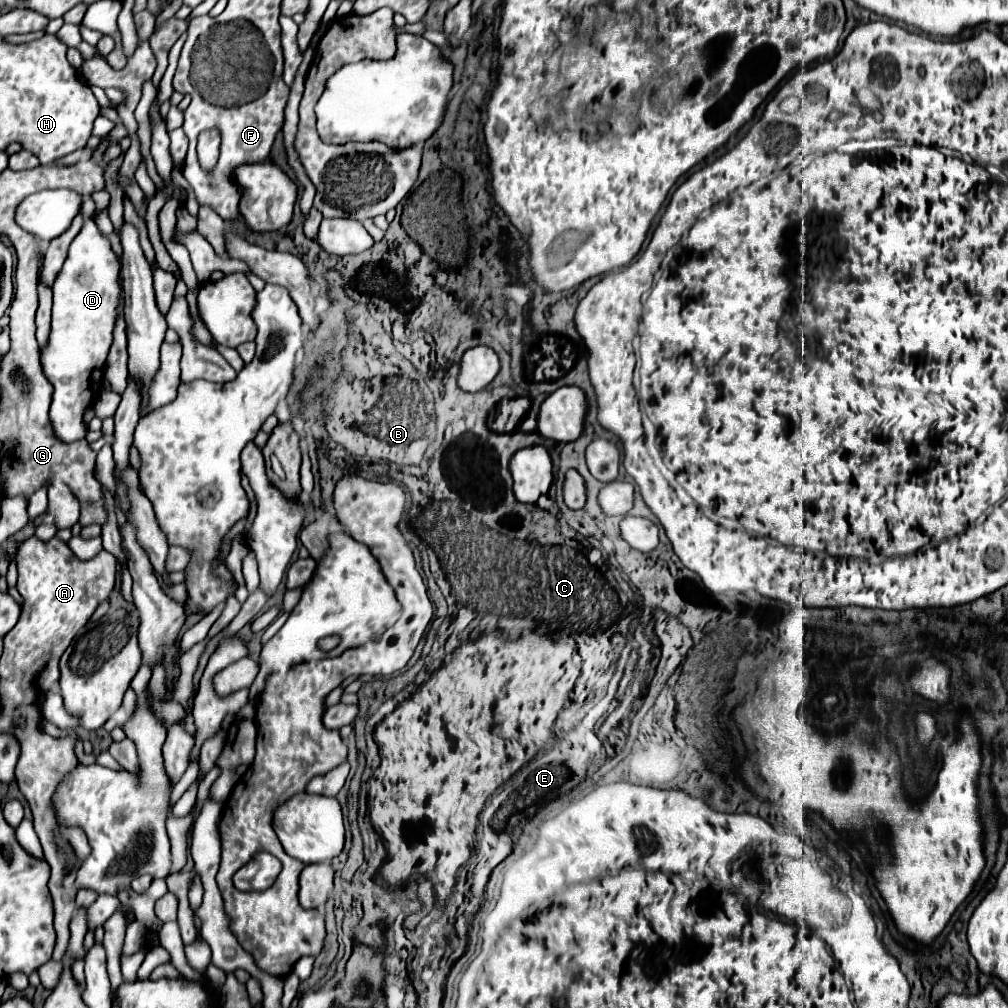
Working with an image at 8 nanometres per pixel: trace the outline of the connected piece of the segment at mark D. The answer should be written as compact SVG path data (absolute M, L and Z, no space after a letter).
M86 219L82 231L70 245L68 259L52 285L54 305L50 335L46 347L40 349L40 363L46 379L52 383L50 423L62 443L86 437L84 413L100 393L108 349L112 345L112 329L118 307L118 257L110 241L98 231L92 219Z

